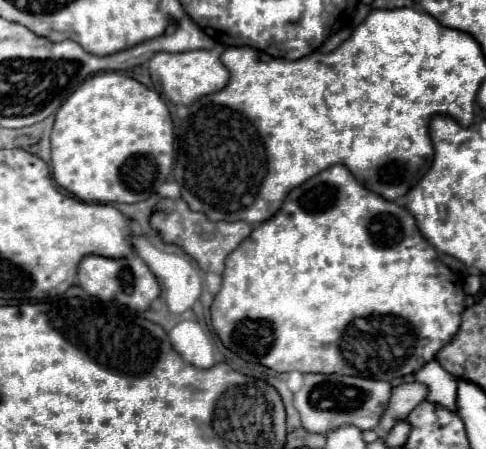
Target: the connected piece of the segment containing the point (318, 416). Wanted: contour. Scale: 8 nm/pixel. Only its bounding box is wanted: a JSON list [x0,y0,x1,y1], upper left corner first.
[294,375,392,433]

